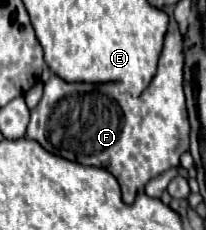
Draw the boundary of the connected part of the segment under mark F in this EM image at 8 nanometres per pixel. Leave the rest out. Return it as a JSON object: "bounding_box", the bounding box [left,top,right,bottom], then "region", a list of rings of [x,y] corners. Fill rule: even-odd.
{"bounding_box":[27,33,189,203],"region":[[[167,33],[159,69],[149,83],[149,87],[139,97],[129,97],[129,93],[123,93],[117,83],[69,83],[63,81],[57,75],[51,75],[51,79],[45,83],[43,99],[39,105],[31,111],[31,121],[27,127],[29,139],[39,141],[49,153],[65,157],[69,161],[77,161],[81,165],[91,167],[103,167],[107,169],[121,185],[123,201],[133,203],[137,193],[143,191],[143,187],[153,179],[165,173],[171,167],[179,165],[179,157],[189,151],[189,117],[185,107],[185,93],[183,93],[183,65],[185,65],[185,53],[183,53],[183,37],[181,33]]]}

